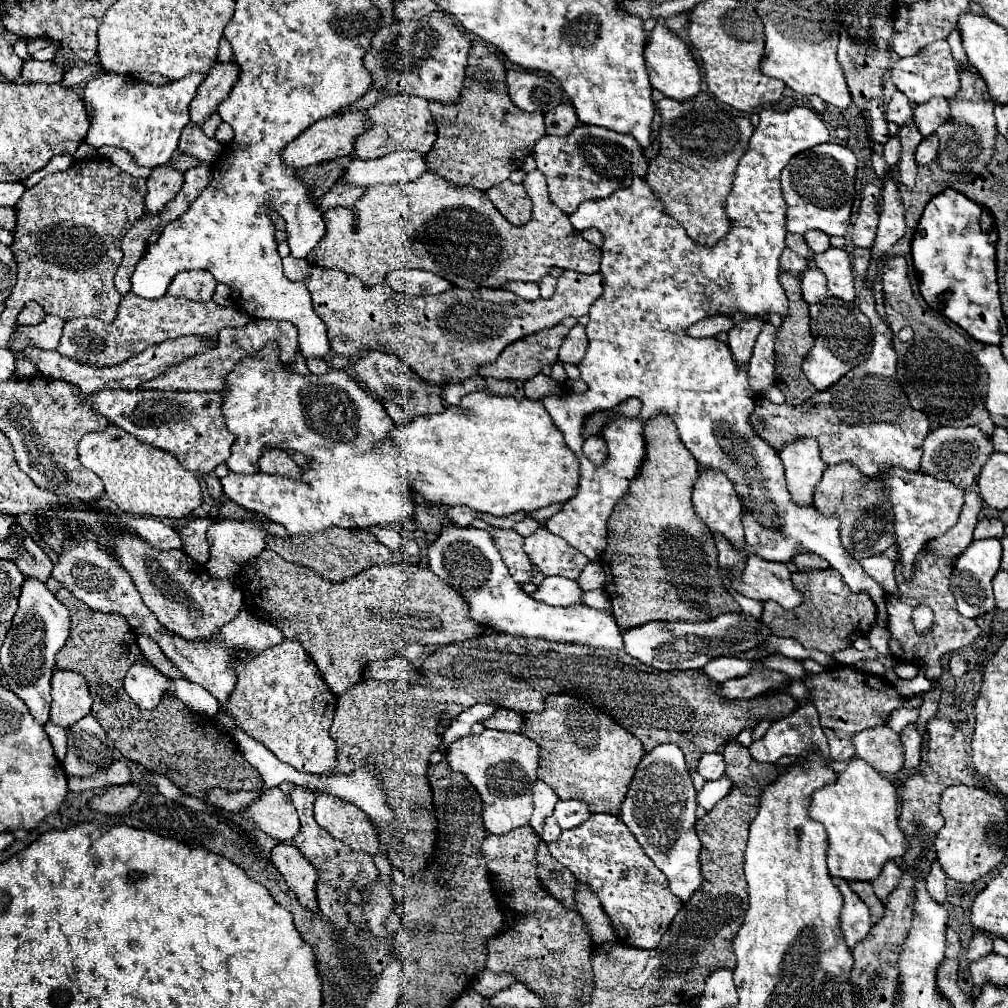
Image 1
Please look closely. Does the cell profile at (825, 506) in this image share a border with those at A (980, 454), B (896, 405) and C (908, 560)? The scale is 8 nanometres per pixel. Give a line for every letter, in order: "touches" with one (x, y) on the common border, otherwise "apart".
A: apart
B: touches (853, 466)
C: touches (891, 508)

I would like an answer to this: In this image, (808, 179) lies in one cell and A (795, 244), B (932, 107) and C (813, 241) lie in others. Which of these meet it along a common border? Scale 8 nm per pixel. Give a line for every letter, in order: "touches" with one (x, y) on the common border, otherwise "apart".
A: touches (795, 233)
B: apart
C: touches (820, 231)

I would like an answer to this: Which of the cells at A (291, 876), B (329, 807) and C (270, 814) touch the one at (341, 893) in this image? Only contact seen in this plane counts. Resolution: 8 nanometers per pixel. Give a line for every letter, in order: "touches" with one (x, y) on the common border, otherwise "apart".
A: touches (314, 869)
B: touches (332, 834)
C: touches (297, 816)

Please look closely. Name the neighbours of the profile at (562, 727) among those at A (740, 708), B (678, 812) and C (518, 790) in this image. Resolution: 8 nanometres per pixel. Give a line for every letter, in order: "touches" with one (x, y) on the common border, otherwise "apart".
A: touches (596, 709)
B: touches (630, 782)
C: touches (539, 751)

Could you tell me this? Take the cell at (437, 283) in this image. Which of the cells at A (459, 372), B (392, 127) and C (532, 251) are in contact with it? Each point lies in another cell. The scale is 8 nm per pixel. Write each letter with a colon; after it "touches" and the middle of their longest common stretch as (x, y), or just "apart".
A: touches (412, 294)
B: apart
C: touches (420, 269)

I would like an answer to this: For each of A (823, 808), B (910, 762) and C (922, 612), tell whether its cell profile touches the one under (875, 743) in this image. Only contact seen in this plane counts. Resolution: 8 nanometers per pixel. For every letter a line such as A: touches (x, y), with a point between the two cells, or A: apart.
A: touches (871, 765)
B: touches (902, 750)
C: apart

